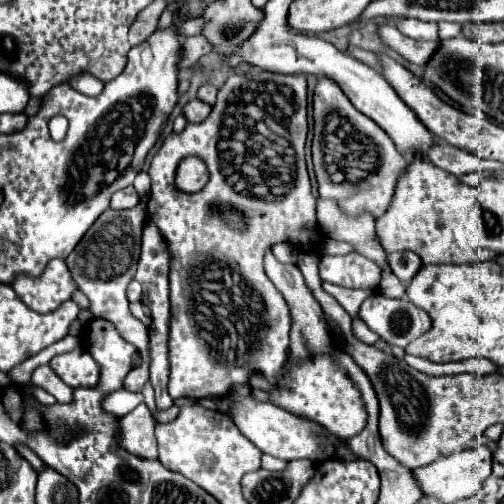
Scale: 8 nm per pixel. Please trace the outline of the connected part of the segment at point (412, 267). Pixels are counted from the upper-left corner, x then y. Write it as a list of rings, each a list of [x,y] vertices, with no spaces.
[[[396,251],[390,253],[390,267],[394,271],[394,275],[402,281],[402,283],[410,283],[410,279],[420,271],[422,261],[416,253],[412,251]]]

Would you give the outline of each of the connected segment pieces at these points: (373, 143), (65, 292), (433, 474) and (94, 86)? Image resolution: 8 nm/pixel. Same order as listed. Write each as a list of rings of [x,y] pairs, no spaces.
[[[320,77],[314,91],[314,171],[320,197],[338,199],[350,215],[370,211],[376,219],[388,209],[396,179],[406,167],[406,159],[392,145],[392,139],[372,119],[364,117],[350,99],[336,89],[336,83]]]
[[[64,259],[50,261],[40,277],[17,275],[12,287],[18,297],[38,313],[56,310],[78,289]]]
[[[468,449],[460,451],[456,455],[450,455],[450,457],[442,457],[442,459],[434,461],[432,465],[426,465],[426,467],[420,467],[414,471],[424,495],[434,495],[442,503],[452,503],[456,499],[472,495],[470,479],[468,479],[470,473],[472,473],[472,453],[468,453]]]
[[[88,73],[74,77],[74,79],[70,81],[70,85],[72,85],[76,91],[92,97],[98,96],[102,92],[102,89],[104,89],[104,83],[100,81],[100,79],[96,79],[96,77],[88,75]]]

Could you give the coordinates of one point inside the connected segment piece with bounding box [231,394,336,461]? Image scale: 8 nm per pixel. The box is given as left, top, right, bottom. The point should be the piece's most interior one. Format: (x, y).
(274, 431)

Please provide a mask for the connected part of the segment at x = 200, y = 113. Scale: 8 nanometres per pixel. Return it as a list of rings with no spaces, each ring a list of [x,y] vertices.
[[[192,99],[192,101],[186,103],[186,107],[184,107],[184,115],[186,115],[186,119],[188,119],[190,123],[200,123],[200,121],[204,121],[210,111],[212,111],[212,107],[206,105],[206,103],[200,101],[200,99]]]

